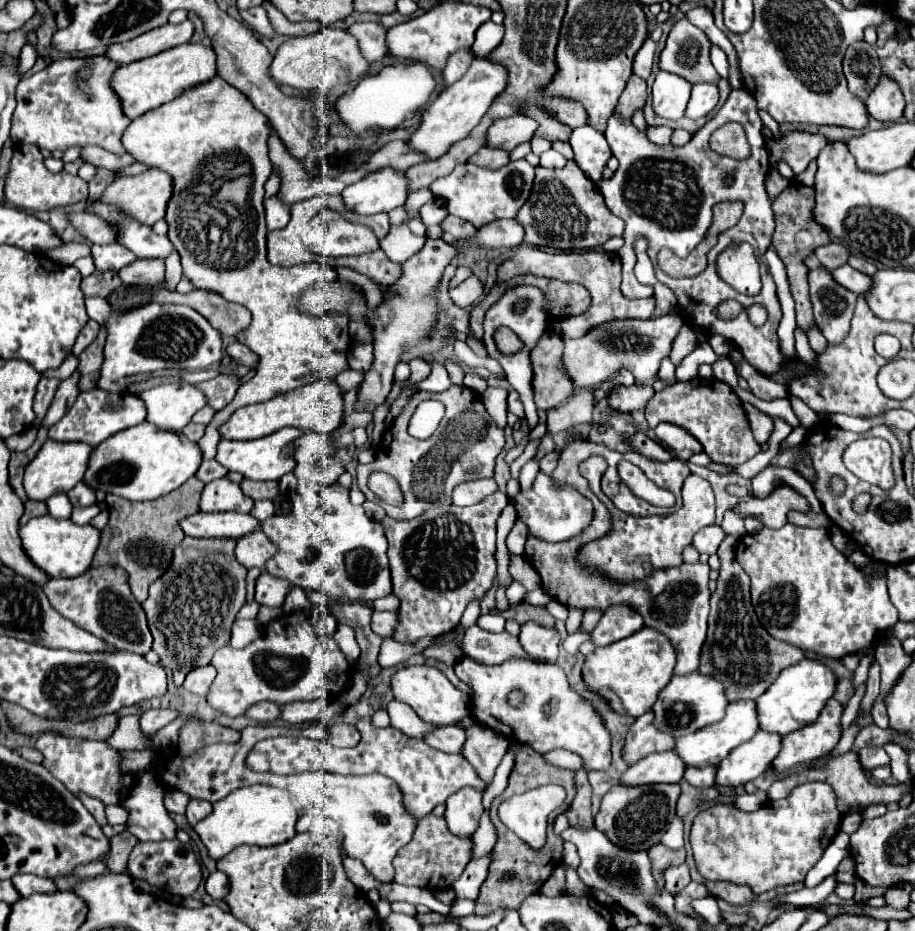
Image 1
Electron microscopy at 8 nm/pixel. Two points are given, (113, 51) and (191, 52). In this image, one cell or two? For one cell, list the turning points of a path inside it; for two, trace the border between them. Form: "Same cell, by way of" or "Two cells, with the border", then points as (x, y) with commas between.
Two cells, with the border (120, 65), (141, 61), (142, 59), (158, 55), (162, 51), (172, 49), (172, 47), (190, 42)

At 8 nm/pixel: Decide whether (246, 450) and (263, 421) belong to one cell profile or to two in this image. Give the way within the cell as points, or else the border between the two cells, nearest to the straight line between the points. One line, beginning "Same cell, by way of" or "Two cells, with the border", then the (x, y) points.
Two cells, with the border (223, 440), (261, 439), (262, 437), (270, 436), (271, 434), (276, 433), (276, 431), (282, 430), (286, 427), (297, 427), (303, 430), (307, 430)

